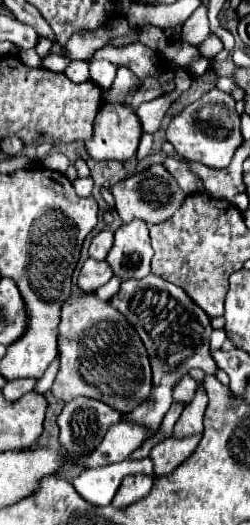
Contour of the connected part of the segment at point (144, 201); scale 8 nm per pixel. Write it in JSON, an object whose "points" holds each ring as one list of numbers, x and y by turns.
{"points":[[162,164,150,166,148,170,144,170,144,174,134,174,126,180,120,180,110,190,116,198,116,212,120,214,124,224,132,222,134,218,140,218,146,224,166,222,180,208,182,198,186,198,186,194,178,188,176,180,170,176,170,172]]}

